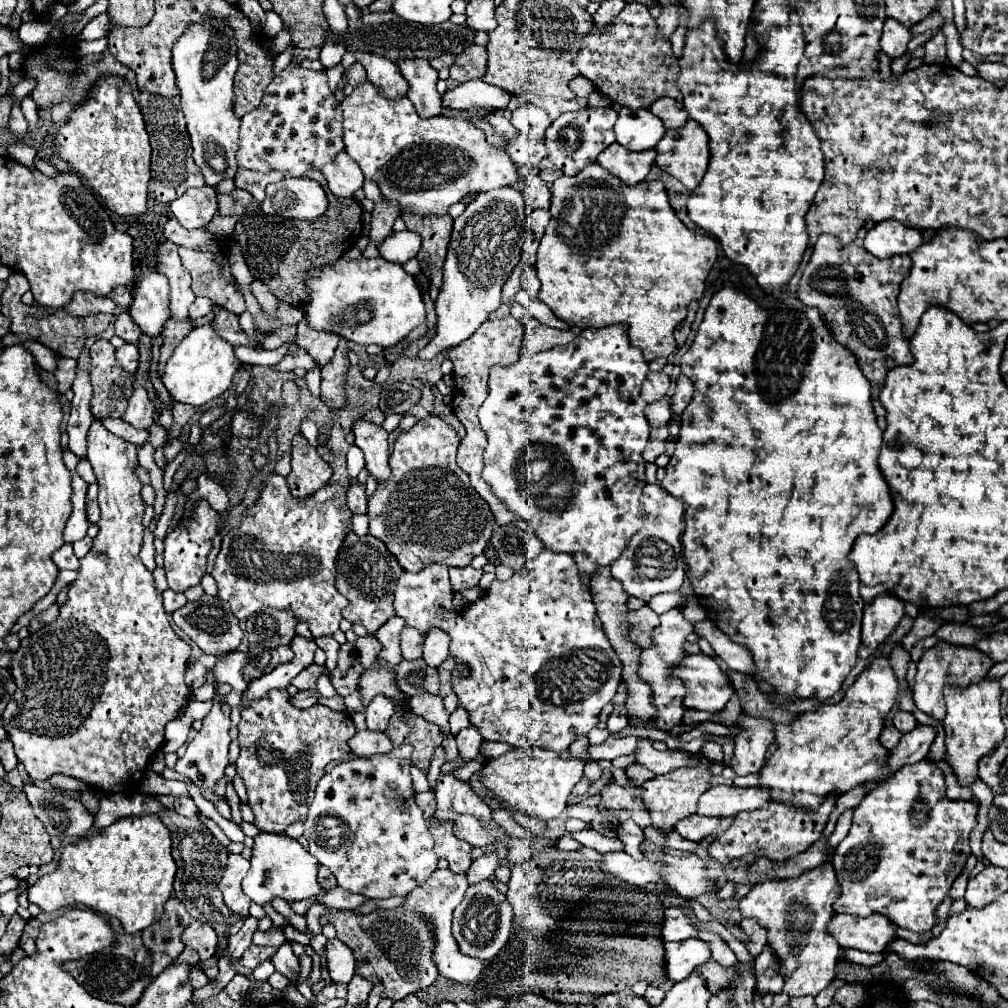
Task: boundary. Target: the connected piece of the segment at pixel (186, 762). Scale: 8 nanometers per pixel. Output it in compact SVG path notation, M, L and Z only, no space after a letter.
M213 698L213 708L211 712L203 718L203 728L197 732L197 736L189 742L185 756L177 760L175 764L175 772L185 774L193 784L197 784L203 790L213 790L217 786L217 782L225 776L225 768L229 764L229 730L231 730L231 720L227 720L227 716L221 712L221 700Z

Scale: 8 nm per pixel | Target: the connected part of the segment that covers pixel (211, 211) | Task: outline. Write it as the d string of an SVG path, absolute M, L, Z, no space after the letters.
M211 186L191 188L181 198L171 202L171 212L187 230L205 228L217 214L217 192Z

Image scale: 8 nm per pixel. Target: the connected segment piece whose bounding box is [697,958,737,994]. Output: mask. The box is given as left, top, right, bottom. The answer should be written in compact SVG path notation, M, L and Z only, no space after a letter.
M713 958L709 962L705 962L705 966L697 966L697 972L705 978L705 986L709 986L709 990L713 994L721 992L729 980L737 978L737 974L735 974L733 968L727 970L725 966L717 964Z

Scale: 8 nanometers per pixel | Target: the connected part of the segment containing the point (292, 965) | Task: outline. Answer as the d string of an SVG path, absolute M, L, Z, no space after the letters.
M285 942L283 946L277 948L277 952L271 956L271 962L277 968L277 972L281 972L283 976L287 976L293 982L297 980L299 960L293 956L293 950L291 950L291 944L289 942Z

